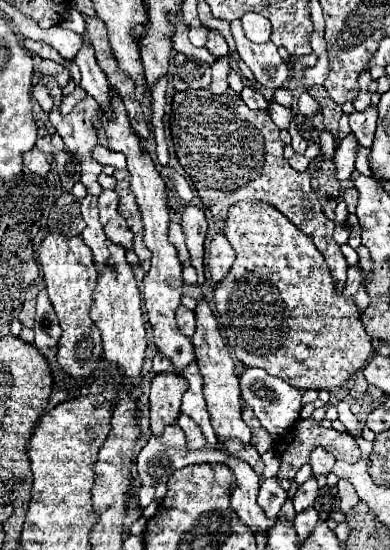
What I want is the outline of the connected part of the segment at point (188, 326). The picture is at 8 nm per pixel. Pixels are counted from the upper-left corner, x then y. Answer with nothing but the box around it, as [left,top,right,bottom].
[176,305,196,337]

